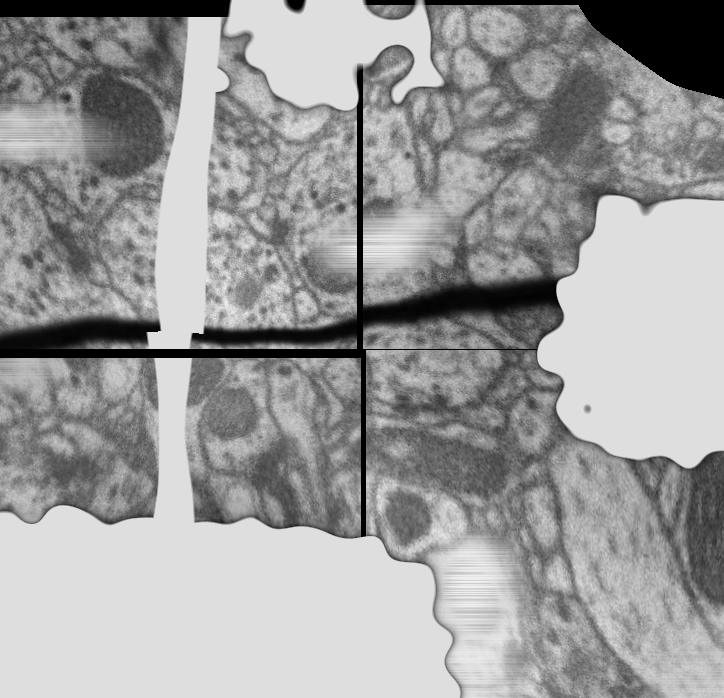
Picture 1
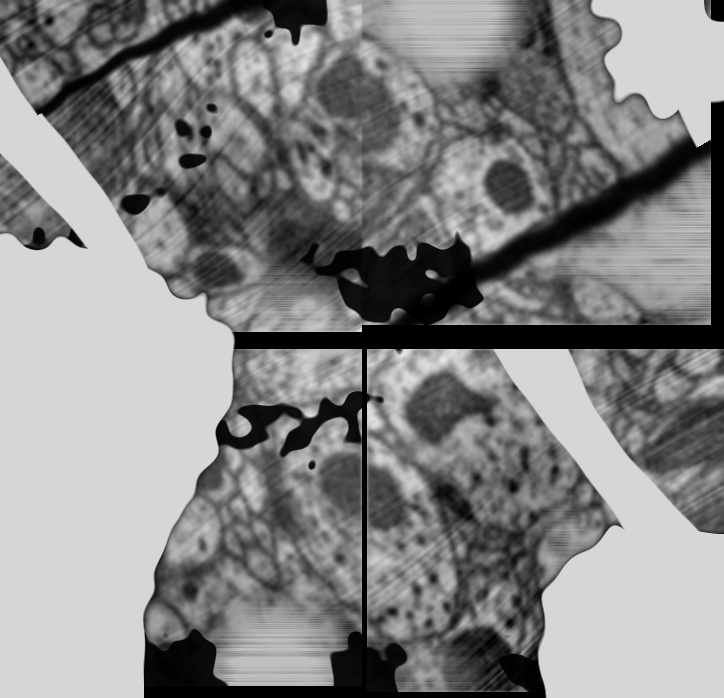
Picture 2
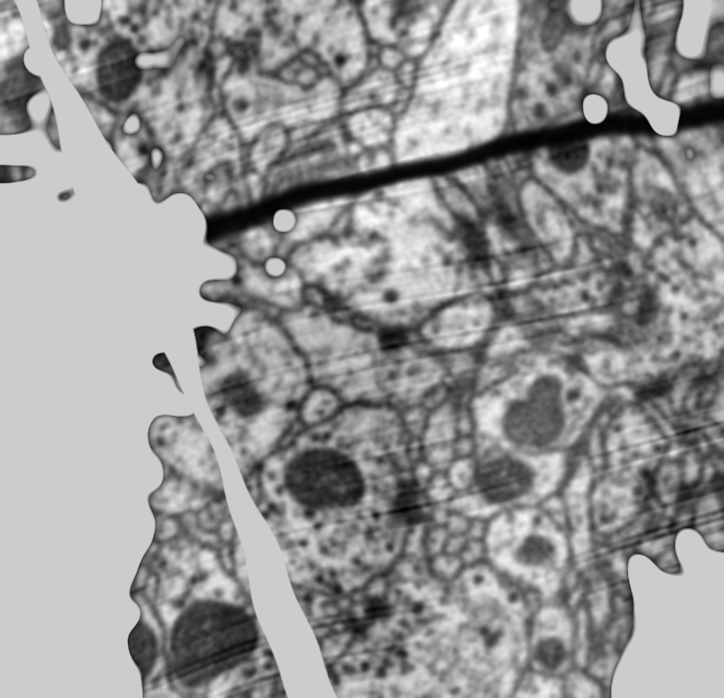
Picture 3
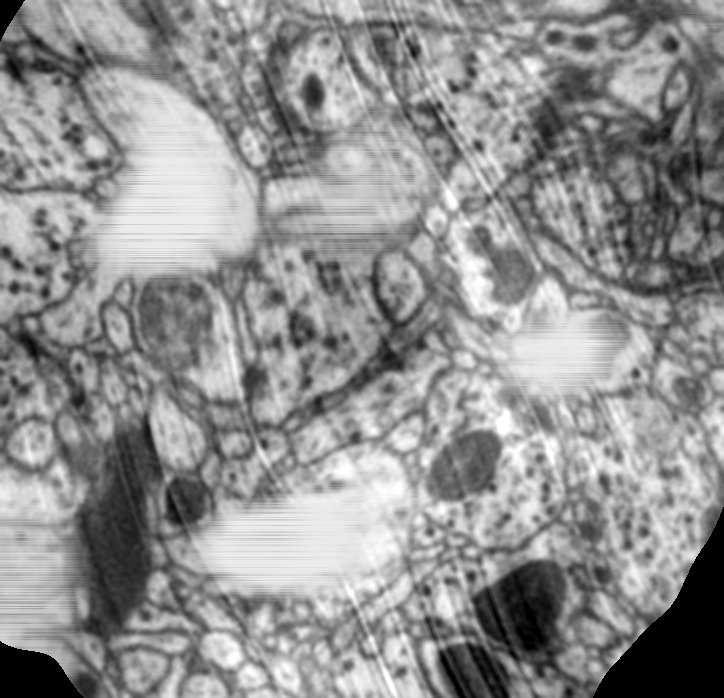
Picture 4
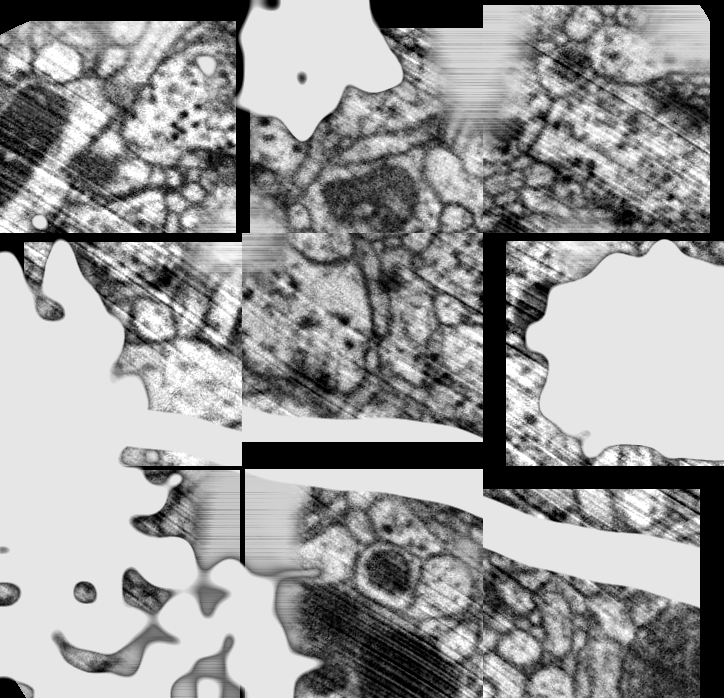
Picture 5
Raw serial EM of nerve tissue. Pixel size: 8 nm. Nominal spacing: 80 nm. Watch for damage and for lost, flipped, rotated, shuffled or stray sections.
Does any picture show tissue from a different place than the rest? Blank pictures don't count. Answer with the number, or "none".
none

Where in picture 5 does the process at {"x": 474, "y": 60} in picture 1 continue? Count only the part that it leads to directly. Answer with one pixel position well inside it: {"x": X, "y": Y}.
{"x": 520, "y": 646}

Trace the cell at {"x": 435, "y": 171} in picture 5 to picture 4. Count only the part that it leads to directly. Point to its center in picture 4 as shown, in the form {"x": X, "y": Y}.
{"x": 549, "y": 308}

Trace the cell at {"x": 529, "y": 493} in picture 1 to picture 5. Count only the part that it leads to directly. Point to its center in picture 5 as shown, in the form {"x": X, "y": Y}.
{"x": 152, "y": 319}

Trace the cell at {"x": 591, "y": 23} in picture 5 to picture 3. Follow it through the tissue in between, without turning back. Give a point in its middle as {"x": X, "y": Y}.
{"x": 580, "y": 688}

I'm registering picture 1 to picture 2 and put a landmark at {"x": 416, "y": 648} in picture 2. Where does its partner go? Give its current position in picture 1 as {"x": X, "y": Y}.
{"x": 100, "y": 219}

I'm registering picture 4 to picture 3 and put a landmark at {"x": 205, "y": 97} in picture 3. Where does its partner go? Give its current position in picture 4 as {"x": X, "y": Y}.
{"x": 49, "y": 354}

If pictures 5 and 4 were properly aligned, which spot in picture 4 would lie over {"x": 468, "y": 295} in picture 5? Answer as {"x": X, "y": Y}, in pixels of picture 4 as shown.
{"x": 434, "y": 433}

